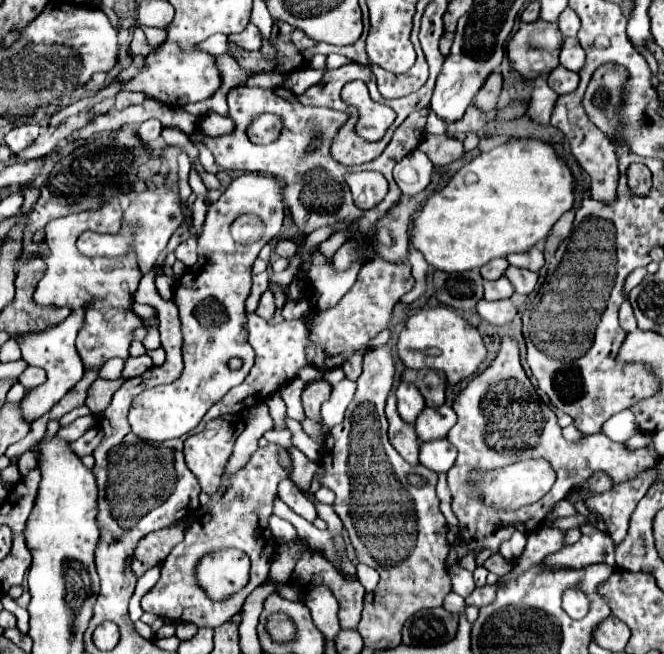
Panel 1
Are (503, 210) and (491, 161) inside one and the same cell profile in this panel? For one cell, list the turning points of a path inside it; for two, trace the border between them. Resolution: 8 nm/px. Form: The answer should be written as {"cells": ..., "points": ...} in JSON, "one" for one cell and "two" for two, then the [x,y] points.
{"cells":"one","points":[[498,184]]}

